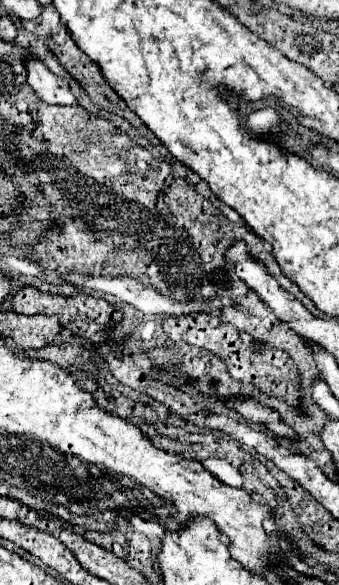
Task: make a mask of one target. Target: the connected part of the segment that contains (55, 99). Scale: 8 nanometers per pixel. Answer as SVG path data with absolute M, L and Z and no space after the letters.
M28 57L28 85L50 105L78 105L76 97L70 93L68 83L56 77L44 67L36 57Z

